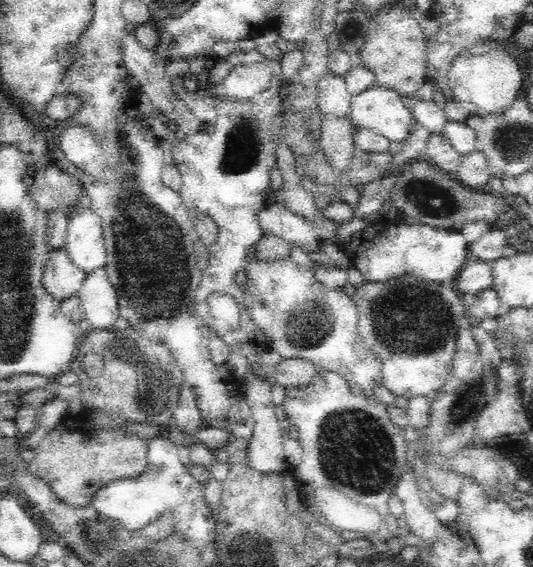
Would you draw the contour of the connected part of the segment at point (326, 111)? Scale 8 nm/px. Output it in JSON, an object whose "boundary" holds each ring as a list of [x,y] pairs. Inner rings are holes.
{"boundary":[[[328,70],[317,83],[316,101],[318,109],[324,116],[346,116],[350,109],[351,93],[346,87],[345,76],[335,73],[333,70]]]}

